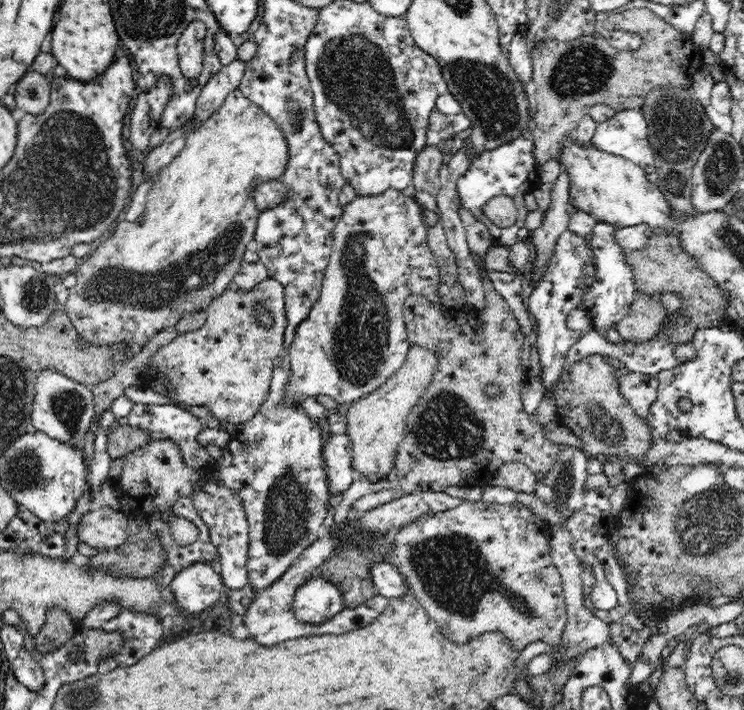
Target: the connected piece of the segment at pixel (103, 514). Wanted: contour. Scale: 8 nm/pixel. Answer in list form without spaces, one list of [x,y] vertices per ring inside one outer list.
[[[108,505],[90,511],[77,524],[78,539],[92,548],[98,548],[99,551],[118,548],[127,542],[129,519],[125,513]]]

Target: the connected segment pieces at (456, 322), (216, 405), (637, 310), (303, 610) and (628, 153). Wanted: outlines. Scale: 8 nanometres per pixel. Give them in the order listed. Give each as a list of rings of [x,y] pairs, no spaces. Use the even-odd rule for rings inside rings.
[[[460,204],[458,215],[467,233],[467,246],[470,254],[478,264],[479,274],[483,281],[485,304],[481,309],[463,305],[456,310],[446,310],[440,305],[432,304],[419,294],[412,294],[404,300],[406,342],[410,346],[420,346],[437,352],[438,355],[438,368],[432,376],[432,382],[418,399],[418,404],[409,412],[405,435],[398,444],[396,452],[394,473],[398,478],[400,488],[408,494],[418,491],[445,491],[449,486],[478,486],[484,478],[493,475],[500,466],[510,464],[510,462],[522,462],[537,479],[543,478],[550,472],[552,464],[556,462],[558,454],[564,448],[564,445],[546,438],[544,425],[532,421],[522,406],[520,388],[527,376],[522,368],[521,356],[527,336],[520,329],[520,323],[514,317],[506,299],[492,287],[486,268],[482,267],[485,264],[486,253],[494,245],[492,234],[485,224],[480,219],[476,219],[474,214],[462,204]],[[488,384],[498,384],[501,390],[500,395],[487,396],[486,386]]]
[[[267,279],[249,291],[231,287],[212,300],[204,311],[207,314],[205,323],[195,331],[178,333],[172,342],[162,346],[149,358],[147,372],[155,374],[158,380],[154,391],[180,403],[206,406],[214,418],[238,426],[259,411],[261,404],[267,399],[272,372],[276,372],[276,364],[272,360],[280,357],[287,325],[284,286],[274,279]],[[258,304],[271,314],[273,321],[269,327],[258,323],[256,313],[259,311],[255,310]]]
[[[636,291],[629,311],[616,324],[618,334],[628,342],[650,342],[664,322],[668,312],[660,302],[660,294]]]
[[[318,572],[294,593],[293,611],[302,623],[322,624],[345,607],[340,589]]]
[[[624,109],[597,123],[591,139],[594,147],[637,164],[646,174],[655,170],[655,157],[648,141],[648,123],[642,110]]]

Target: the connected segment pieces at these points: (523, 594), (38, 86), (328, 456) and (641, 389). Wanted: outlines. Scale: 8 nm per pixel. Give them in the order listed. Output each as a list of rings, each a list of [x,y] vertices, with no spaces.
[[[462,500],[456,508],[424,513],[414,523],[401,526],[395,536],[390,562],[406,579],[408,592],[418,599],[442,633],[454,643],[462,644],[479,634],[500,631],[510,639],[514,649],[522,650],[535,640],[560,646],[567,608],[562,577],[550,556],[551,527],[518,500],[512,504]]]
[[[29,70],[18,80],[10,92],[16,101],[17,114],[40,114],[50,104],[50,82],[43,74]]]
[[[346,433],[331,435],[322,446],[322,465],[328,473],[330,496],[344,494],[356,479],[352,467],[352,441]]]
[[[629,372],[619,380],[619,389],[636,415],[646,420],[651,404],[657,399],[659,382],[652,375]]]

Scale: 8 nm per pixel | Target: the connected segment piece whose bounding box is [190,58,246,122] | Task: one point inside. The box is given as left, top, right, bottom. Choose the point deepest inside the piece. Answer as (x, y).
(228, 78)

